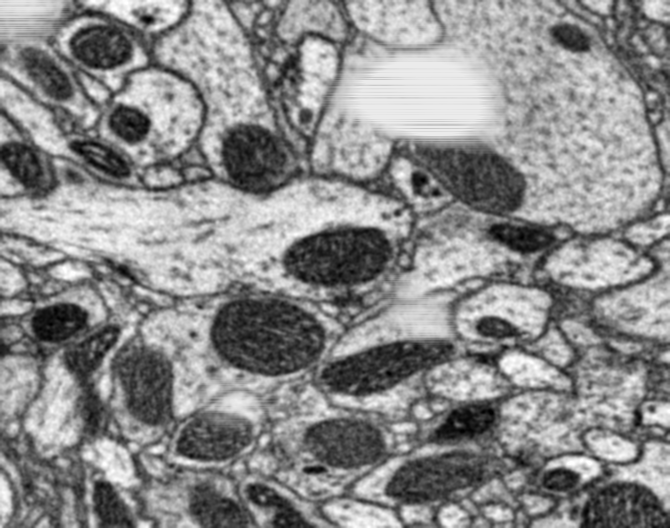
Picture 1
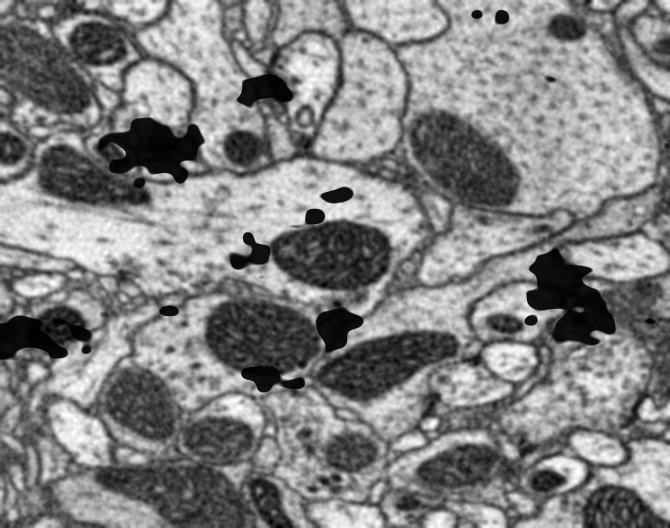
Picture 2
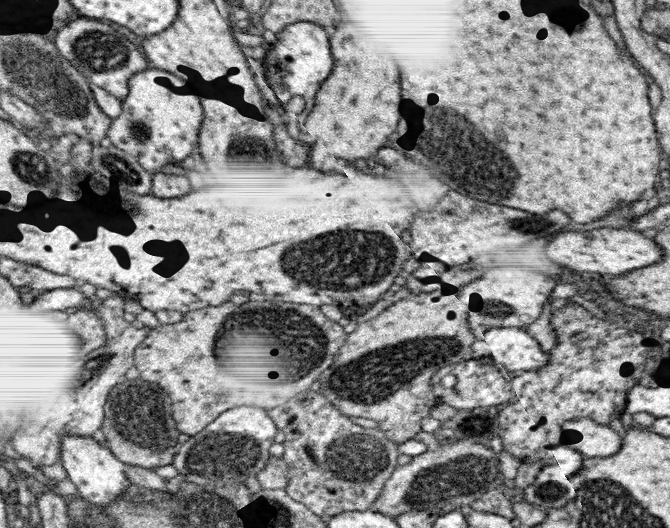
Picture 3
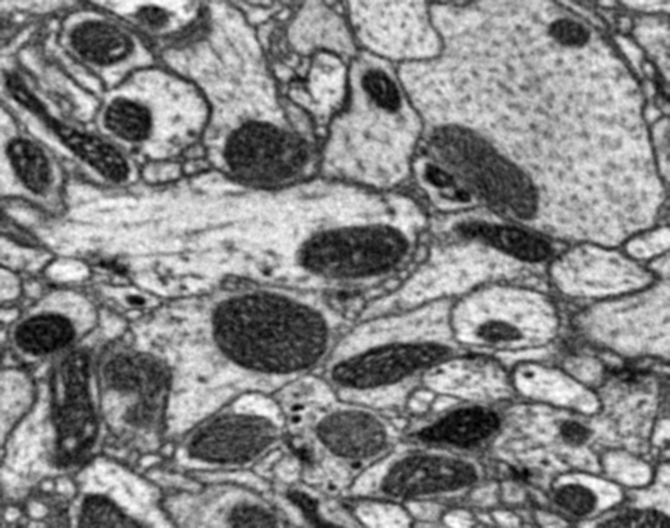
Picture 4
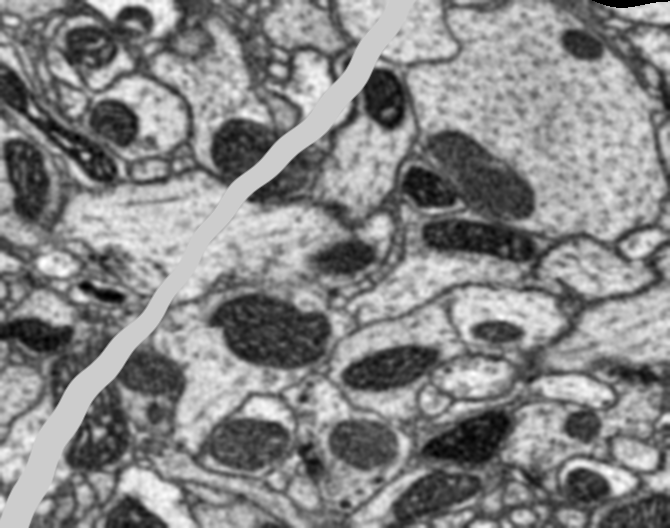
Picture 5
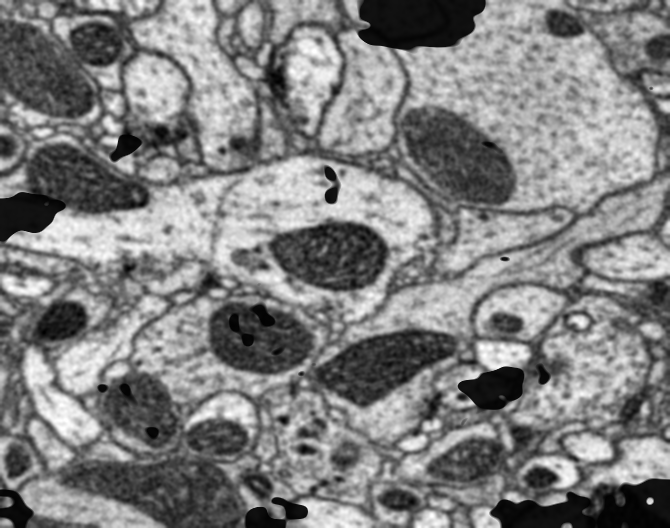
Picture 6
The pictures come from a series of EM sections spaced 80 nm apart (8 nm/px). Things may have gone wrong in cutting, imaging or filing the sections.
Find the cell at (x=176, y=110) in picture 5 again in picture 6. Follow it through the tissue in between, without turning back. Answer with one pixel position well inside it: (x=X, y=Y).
(x=156, y=91)

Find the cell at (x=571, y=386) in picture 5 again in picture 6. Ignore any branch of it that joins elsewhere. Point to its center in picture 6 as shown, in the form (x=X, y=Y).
(x=507, y=359)

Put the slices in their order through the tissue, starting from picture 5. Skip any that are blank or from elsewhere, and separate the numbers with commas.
5, 4, 1, 3, 2, 6

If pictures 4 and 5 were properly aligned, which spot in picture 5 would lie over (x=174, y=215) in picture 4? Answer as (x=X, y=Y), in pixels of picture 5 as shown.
(x=161, y=211)

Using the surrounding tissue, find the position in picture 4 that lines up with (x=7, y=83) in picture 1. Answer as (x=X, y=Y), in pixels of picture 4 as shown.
(x=3, y=75)

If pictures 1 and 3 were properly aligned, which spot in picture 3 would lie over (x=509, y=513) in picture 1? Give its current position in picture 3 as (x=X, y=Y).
(x=508, y=525)

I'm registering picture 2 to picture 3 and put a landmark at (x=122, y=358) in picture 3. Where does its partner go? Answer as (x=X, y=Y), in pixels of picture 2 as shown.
(x=119, y=342)

